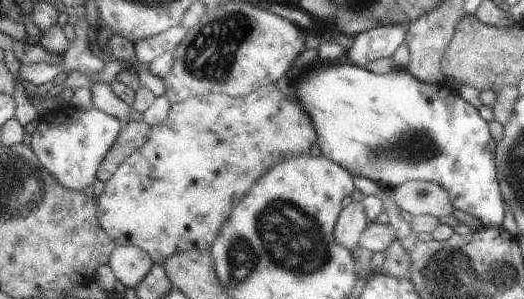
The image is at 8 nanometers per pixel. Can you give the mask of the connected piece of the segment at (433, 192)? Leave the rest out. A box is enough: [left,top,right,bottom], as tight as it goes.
[391,180,455,216]

